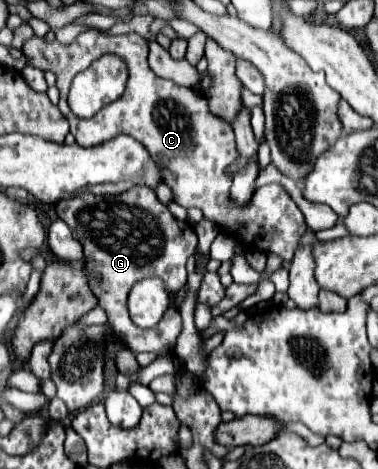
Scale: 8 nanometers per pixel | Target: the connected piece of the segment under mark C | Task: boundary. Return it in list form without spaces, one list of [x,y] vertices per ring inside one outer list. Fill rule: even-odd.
[[[89,28],[83,30],[71,44],[63,44],[57,38],[47,40],[33,36],[23,44],[23,54],[29,60],[29,66],[51,70],[57,76],[57,88],[61,92],[59,110],[69,120],[71,134],[79,146],[95,146],[115,138],[117,134],[131,134],[149,150],[157,166],[163,170],[163,180],[173,190],[177,204],[183,208],[203,210],[205,218],[221,228],[229,226],[243,250],[275,252],[289,262],[301,234],[307,230],[301,210],[291,200],[287,190],[275,183],[260,187],[247,206],[229,208],[229,178],[225,168],[237,158],[231,126],[209,112],[207,100],[199,94],[199,90],[183,88],[171,80],[155,76],[147,66],[147,46],[149,40],[135,32],[111,36],[103,30]],[[105,54],[117,54],[127,64],[127,88],[119,100],[101,108],[93,118],[79,118],[67,104],[71,80],[75,74],[87,70],[93,60],[99,60]]]

